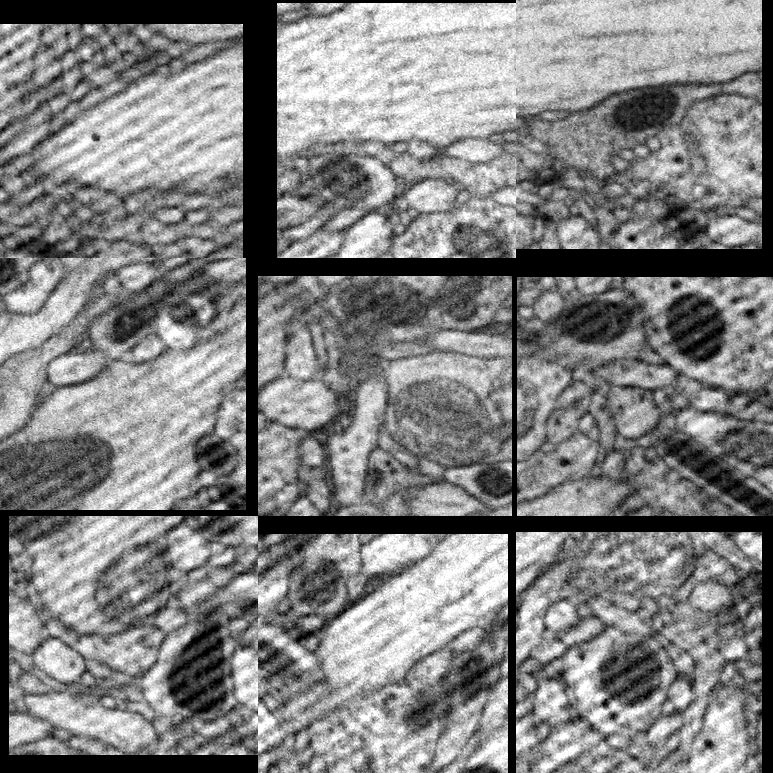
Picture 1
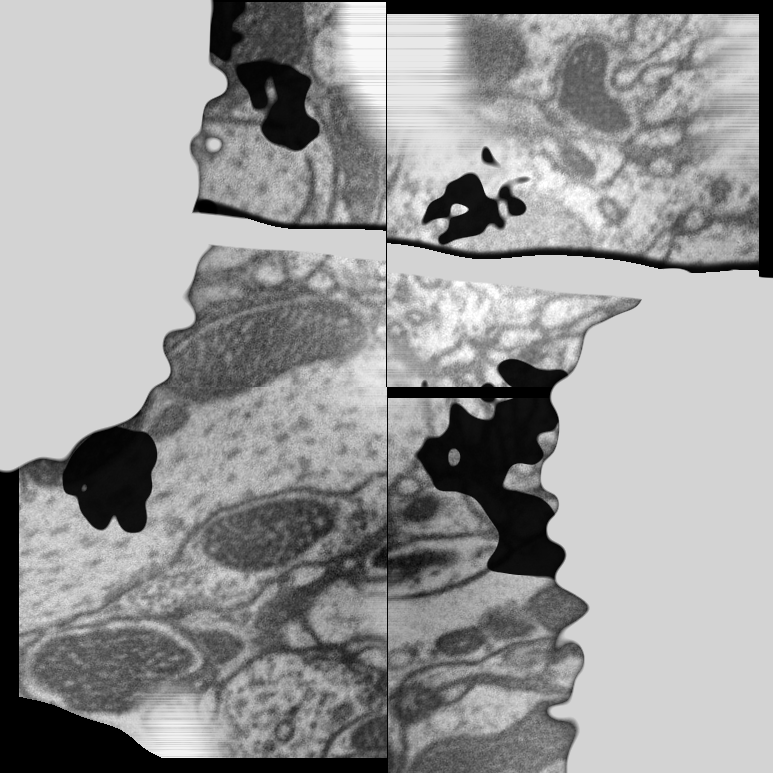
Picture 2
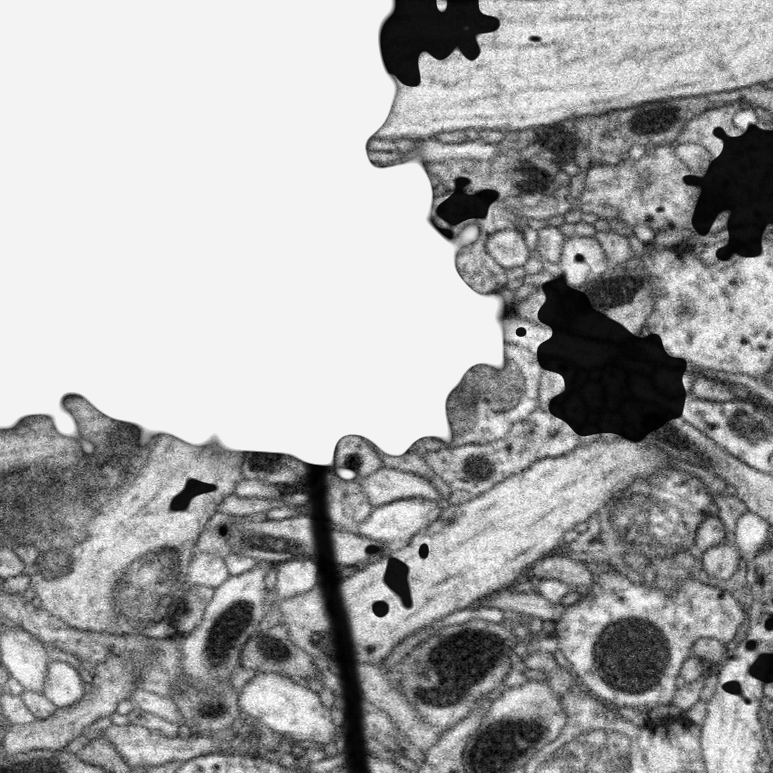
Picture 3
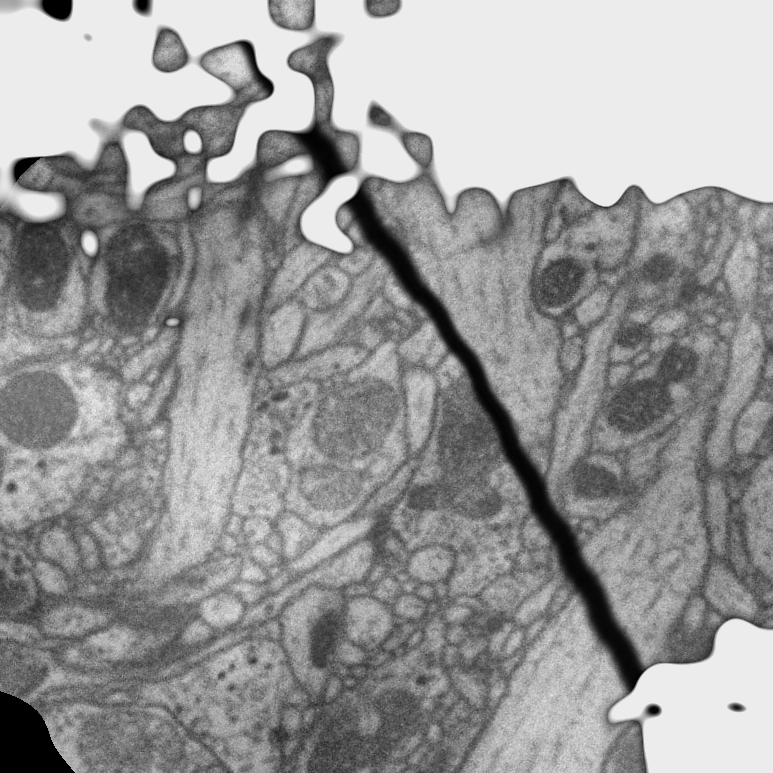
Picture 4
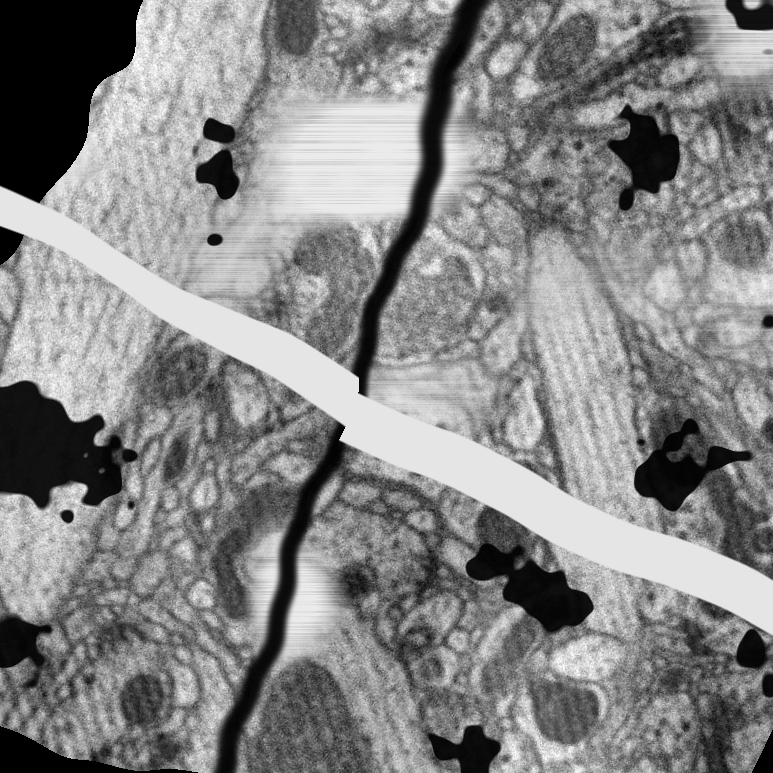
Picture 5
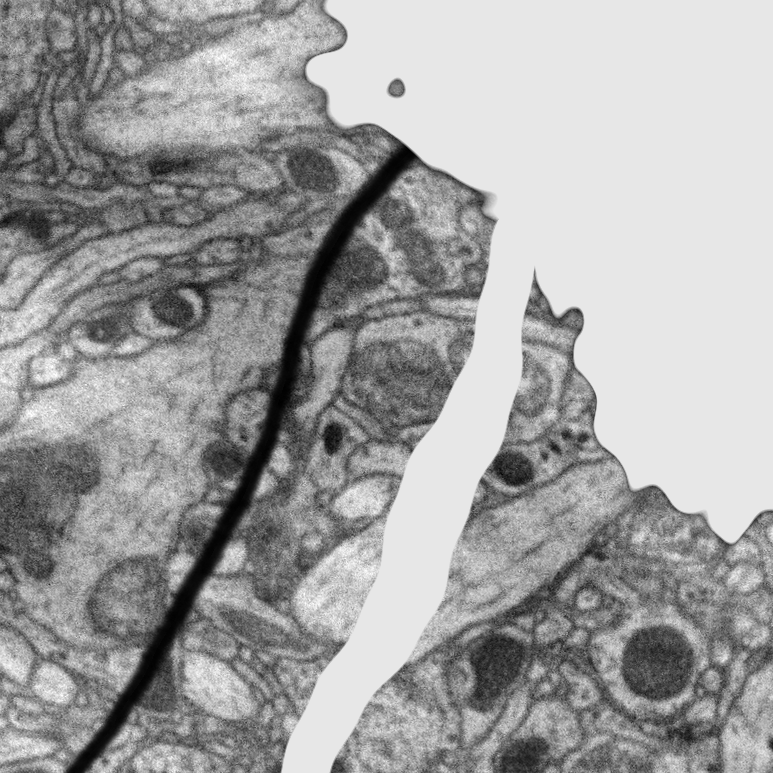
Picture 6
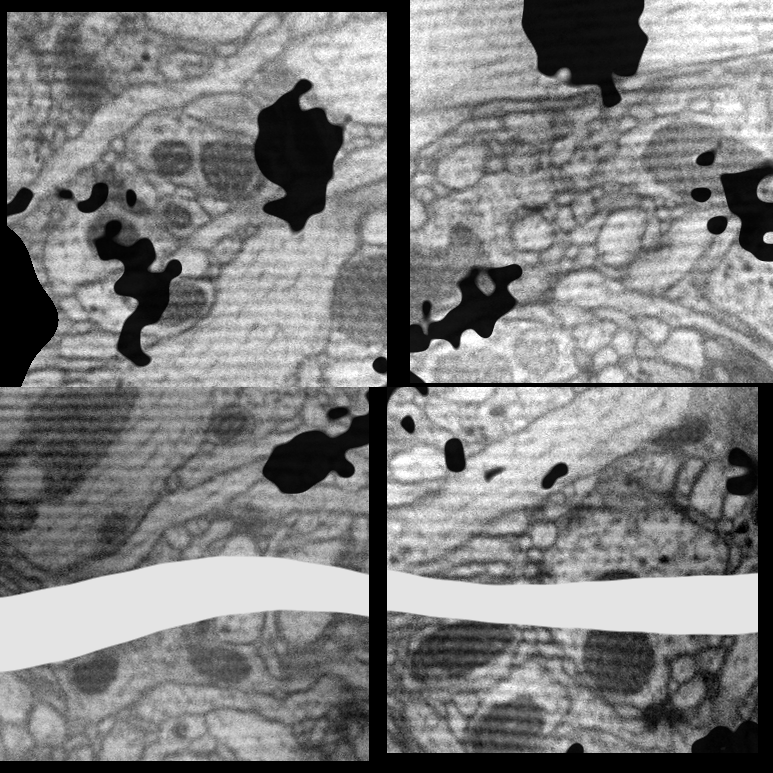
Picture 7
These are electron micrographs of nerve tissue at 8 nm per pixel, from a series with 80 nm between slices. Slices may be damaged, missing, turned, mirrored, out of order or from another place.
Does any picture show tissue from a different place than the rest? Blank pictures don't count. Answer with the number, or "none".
2

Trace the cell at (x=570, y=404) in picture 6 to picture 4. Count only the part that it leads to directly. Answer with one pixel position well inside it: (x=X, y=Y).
(x=297, y=535)

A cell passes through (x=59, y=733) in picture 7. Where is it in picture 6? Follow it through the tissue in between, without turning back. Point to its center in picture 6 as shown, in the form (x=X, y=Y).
(x=53, y=685)

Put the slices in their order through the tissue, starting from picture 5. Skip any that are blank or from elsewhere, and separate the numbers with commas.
5, 1, 6, 3, 4, 7

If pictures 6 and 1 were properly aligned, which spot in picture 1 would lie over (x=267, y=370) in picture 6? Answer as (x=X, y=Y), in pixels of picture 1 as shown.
(x=271, y=388)

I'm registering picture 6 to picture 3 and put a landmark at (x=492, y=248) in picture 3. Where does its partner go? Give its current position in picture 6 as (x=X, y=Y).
(x=462, y=224)

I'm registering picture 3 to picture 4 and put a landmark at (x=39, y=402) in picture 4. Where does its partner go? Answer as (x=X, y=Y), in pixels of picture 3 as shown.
(x=621, y=656)

